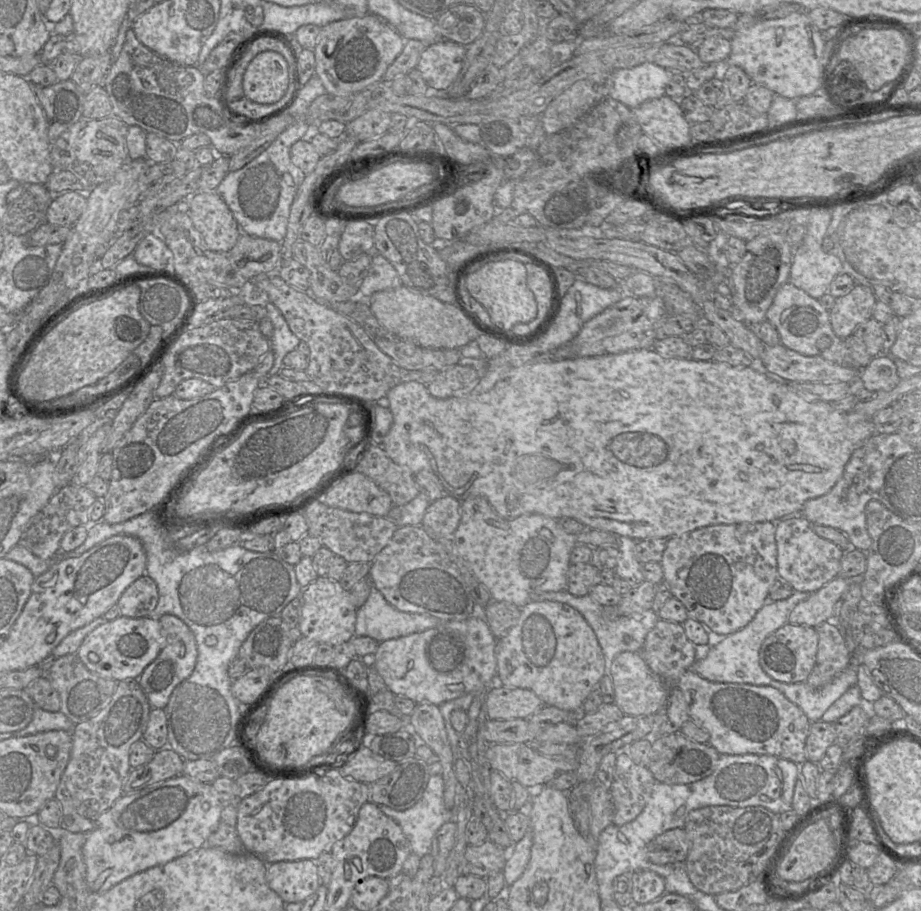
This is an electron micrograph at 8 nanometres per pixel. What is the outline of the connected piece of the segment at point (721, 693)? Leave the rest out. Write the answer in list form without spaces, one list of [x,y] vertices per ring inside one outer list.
[[[688,669],[680,675],[676,686],[683,692],[689,704],[690,719],[709,733],[709,744],[720,755],[768,754],[798,764],[807,761],[805,742],[811,722],[799,706],[776,688],[764,685],[712,682],[692,669]]]

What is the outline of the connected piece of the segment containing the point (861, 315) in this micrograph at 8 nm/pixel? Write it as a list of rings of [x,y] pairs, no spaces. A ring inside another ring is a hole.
[[[855,285],[845,296],[836,298],[830,310],[832,329],[842,339],[851,336],[855,329],[873,317],[877,299],[870,287]]]

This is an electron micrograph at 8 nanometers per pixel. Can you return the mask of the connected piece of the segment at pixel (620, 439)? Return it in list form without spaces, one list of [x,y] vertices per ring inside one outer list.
[[[652,348],[486,369],[470,391],[447,399],[433,397],[425,384],[404,380],[390,389],[385,397],[385,403],[393,415],[393,423],[383,439],[382,448],[395,463],[414,475],[421,471],[435,475],[445,496],[460,501],[475,496],[485,497],[493,509],[507,520],[535,513],[555,520],[574,518],[587,529],[601,530],[636,541],[670,538],[704,526],[771,521],[800,512],[808,499],[830,491],[842,476],[852,453],[875,434],[871,418],[854,412],[838,411],[827,401],[807,400],[795,393],[787,383],[771,378],[756,363],[754,366],[732,366],[715,360],[664,357]]]

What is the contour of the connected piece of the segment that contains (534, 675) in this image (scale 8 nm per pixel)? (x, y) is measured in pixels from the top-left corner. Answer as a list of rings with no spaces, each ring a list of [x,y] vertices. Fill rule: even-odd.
[[[530,601],[520,608],[520,616],[495,646],[497,662],[496,683],[505,688],[522,688],[533,691],[547,706],[566,711],[582,710],[590,692],[608,673],[607,661],[592,628],[573,607],[555,601]]]

